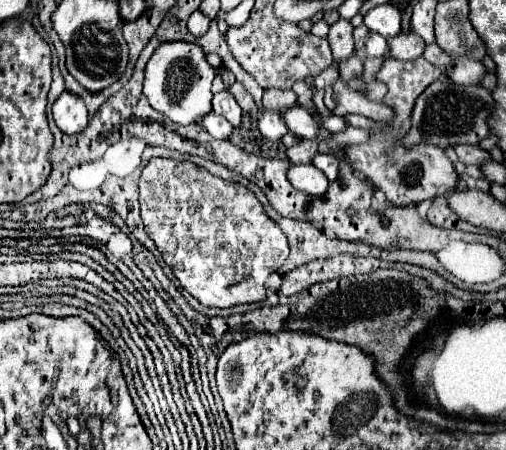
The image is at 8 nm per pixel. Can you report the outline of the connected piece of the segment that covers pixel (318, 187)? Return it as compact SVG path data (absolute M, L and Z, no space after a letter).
M291 165L291 169L287 171L287 179L289 183L299 189L299 191L305 191L309 195L323 195L329 187L329 181L327 177L315 167L315 165Z

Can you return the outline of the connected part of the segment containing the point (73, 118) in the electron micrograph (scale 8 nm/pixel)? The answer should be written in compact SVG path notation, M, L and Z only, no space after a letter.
M63 91L59 99L53 103L53 119L63 133L73 135L73 133L81 133L87 127L89 115L79 95L71 91Z

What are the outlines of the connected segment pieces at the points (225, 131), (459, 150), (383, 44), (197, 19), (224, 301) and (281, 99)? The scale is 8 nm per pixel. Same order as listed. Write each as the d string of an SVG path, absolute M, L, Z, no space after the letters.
M207 113L203 119L201 119L201 125L215 137L215 139L229 139L231 131L233 131L233 125L229 125L229 121L225 121L225 117L217 115L217 113Z
M455 145L453 149L455 149L455 153L457 153L457 157L459 157L461 163L479 165L479 163L483 163L483 161L489 159L489 153L483 151L483 149L479 149L477 145Z
M369 31L367 39L365 39L365 55L367 57L385 57L387 55L387 39L379 37L379 33Z
M195 11L189 17L189 31L191 31L191 35L205 35L207 29L209 29L209 23L211 23L209 17L205 17L201 11Z
M155 157L141 173L139 201L147 235L155 241L181 287L195 299L207 307L235 307L265 299L265 279L283 265L289 255L289 245L281 227L267 217L249 189L235 181L215 177L191 161Z
M267 89L263 93L263 107L283 113L287 107L297 103L297 95L291 89Z

